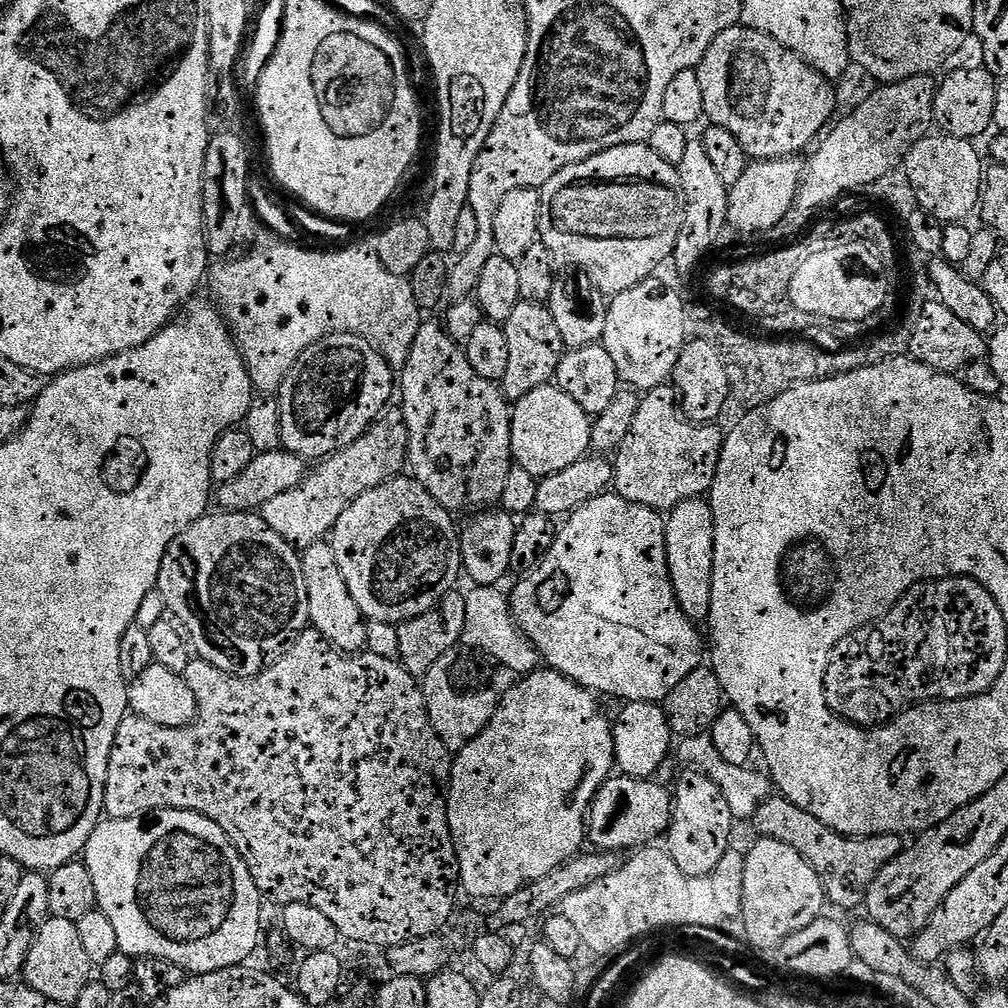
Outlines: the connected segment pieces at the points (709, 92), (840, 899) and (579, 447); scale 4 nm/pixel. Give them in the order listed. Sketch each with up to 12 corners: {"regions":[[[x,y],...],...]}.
{"regions":[[[753,28],[695,71],[703,115],[753,161],[829,127],[831,79]],[[779,794],[752,815],[794,846],[829,905],[862,894],[904,851],[897,834],[843,836]],[[557,385],[515,401],[512,459],[543,478],[592,447],[592,420]]]}

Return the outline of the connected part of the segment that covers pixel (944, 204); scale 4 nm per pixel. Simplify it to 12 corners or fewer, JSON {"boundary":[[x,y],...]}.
{"boundary":[[928,134],[902,168],[943,222],[977,211],[986,168],[973,141]]}

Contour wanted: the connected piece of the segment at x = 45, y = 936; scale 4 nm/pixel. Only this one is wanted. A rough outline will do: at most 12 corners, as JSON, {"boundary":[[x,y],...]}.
{"boundary":[[49,918],[22,980],[75,1005],[94,980],[75,920]]}

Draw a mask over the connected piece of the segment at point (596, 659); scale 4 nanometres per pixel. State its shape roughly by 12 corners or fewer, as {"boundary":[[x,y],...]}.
{"boundary":[[615,494],[510,592],[541,661],[620,702],[701,667],[665,517]]}

